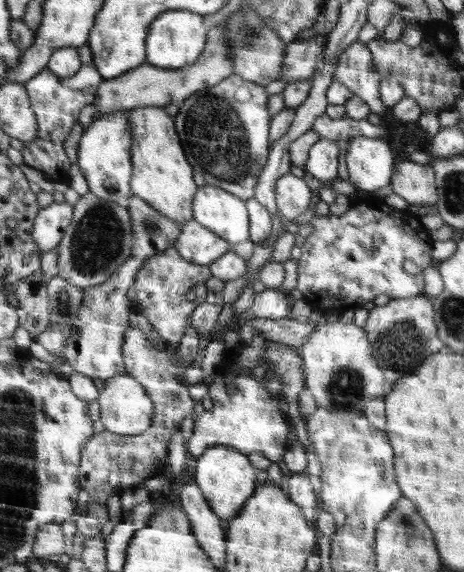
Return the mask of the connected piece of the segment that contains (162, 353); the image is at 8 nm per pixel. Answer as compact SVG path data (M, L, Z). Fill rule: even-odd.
M189 327L184 337L180 339L178 347L172 351L164 349L156 349L152 345L152 341L148 339L144 331L140 329L130 329L128 333L124 333L123 359L124 368L128 374L135 376L140 383L144 385L148 395L151 396L152 403L155 404L154 421L151 427L140 435L132 435L130 438L119 438L116 434L104 430L102 433L94 434L86 444L84 444L82 457L79 464L79 483L83 485L82 490L86 491L90 496L90 500L106 506L110 497L122 496L126 489L141 486L144 481L150 481L152 477L166 473L168 465L168 447L172 440L172 435L180 430L180 424L188 415L195 415L194 400L188 392L188 383L184 380L186 371L192 365L198 356L198 343L201 336L196 333L196 329ZM171 352L175 353L182 359L182 367L174 366L174 361L170 360Z

